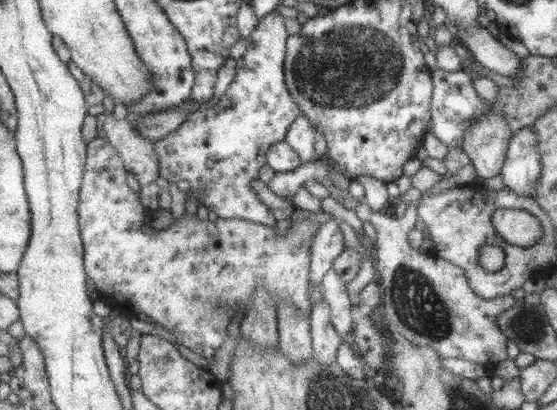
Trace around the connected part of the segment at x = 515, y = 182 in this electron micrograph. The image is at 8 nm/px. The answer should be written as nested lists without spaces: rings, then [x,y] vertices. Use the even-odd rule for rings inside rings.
[[[523,127],[509,139],[499,174],[505,187],[517,196],[533,197],[541,172],[533,128]]]

